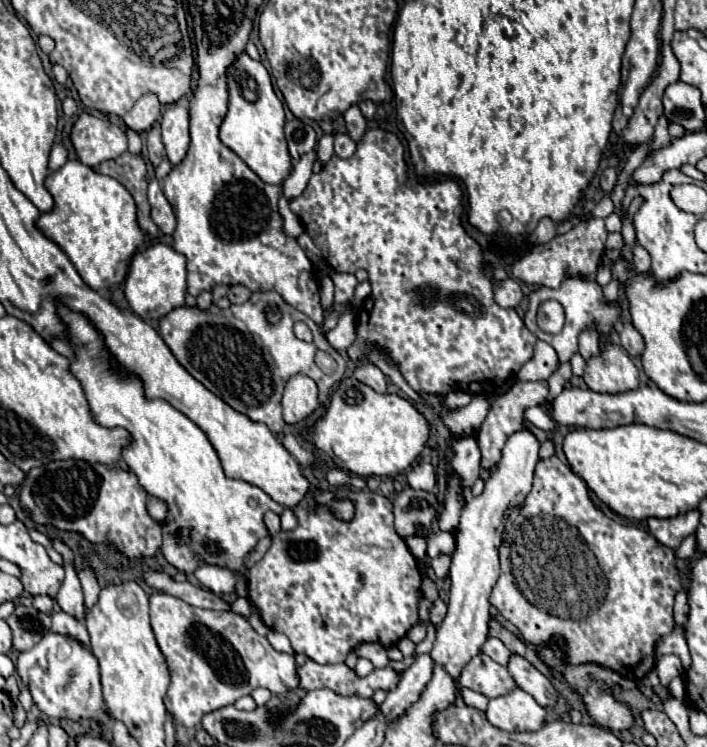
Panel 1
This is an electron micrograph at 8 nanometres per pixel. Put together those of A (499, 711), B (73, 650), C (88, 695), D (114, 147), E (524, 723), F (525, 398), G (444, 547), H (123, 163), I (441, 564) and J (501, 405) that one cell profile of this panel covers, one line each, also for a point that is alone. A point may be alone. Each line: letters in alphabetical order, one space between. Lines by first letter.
A E
B C
D
F J
G
H
I

